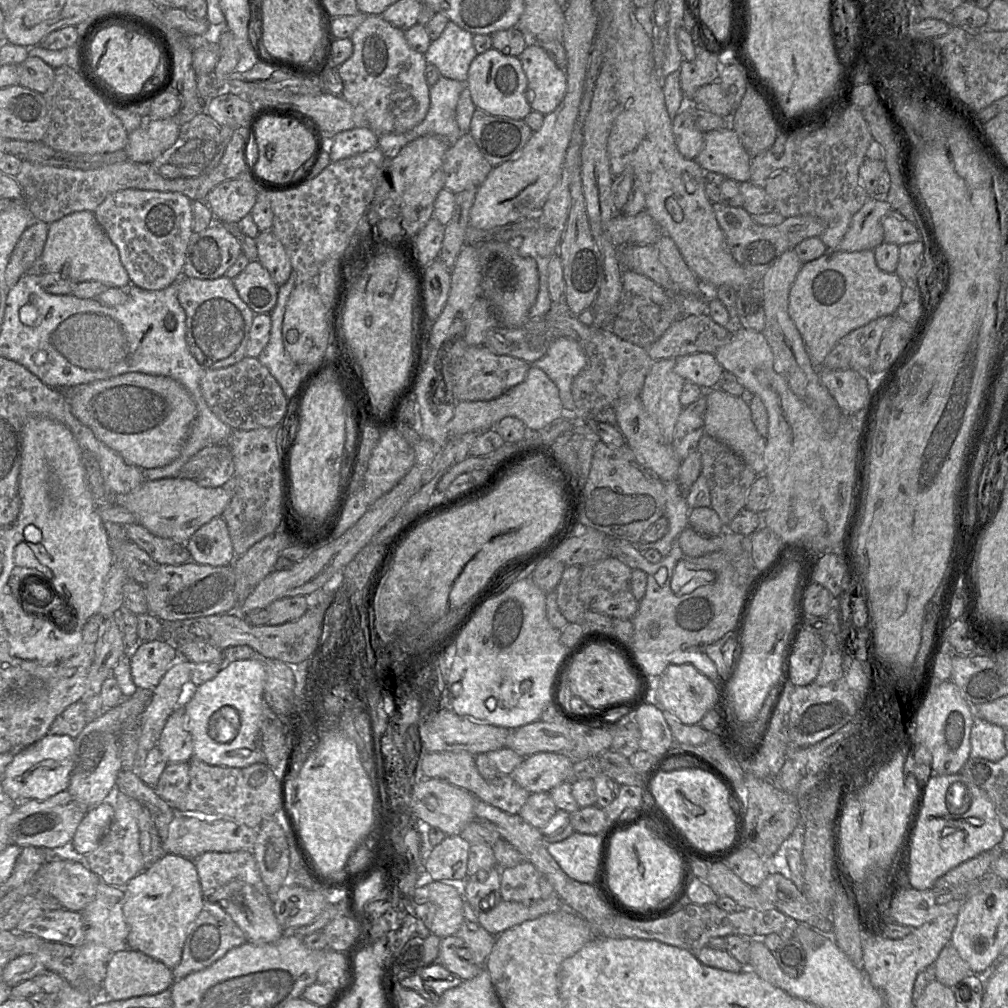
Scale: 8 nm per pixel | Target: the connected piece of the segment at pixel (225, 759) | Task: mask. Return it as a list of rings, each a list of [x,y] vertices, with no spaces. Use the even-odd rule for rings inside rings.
[[[260,659],[226,662],[211,680],[198,686],[184,706],[187,730],[193,740],[193,757],[216,766],[234,768],[265,763],[265,753],[261,750],[260,718],[266,681],[266,664]]]

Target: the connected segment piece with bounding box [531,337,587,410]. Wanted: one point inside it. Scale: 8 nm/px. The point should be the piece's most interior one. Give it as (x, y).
(565, 358)

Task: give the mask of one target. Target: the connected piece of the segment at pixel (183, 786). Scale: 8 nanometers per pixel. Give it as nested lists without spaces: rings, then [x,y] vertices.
[[[188,762],[168,763],[154,786],[156,794],[170,805],[181,802],[189,787],[189,770]]]

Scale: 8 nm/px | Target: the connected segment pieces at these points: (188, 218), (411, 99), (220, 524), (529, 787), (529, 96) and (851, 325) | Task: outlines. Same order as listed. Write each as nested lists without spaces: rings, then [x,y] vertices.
[[[128,188],[109,194],[93,213],[116,245],[130,285],[161,290],[183,275],[185,252],[193,233],[192,200],[186,195]]]
[[[367,16],[350,37],[353,44],[351,57],[337,67],[343,82],[341,96],[357,110],[362,110],[367,127],[376,134],[408,132],[424,120],[429,109],[430,86],[425,77],[427,62],[423,54],[410,48],[404,32],[385,21],[381,16]]]
[[[222,516],[214,517],[201,526],[185,544],[191,560],[202,565],[227,566],[236,557],[227,523]]]
[[[538,753],[524,758],[509,775],[530,794],[548,793],[554,787],[569,781],[574,760],[558,753]]]
[[[530,41],[518,57],[528,80],[526,99],[531,109],[550,114],[565,96],[566,72],[535,41]]]
[[[828,250],[821,257],[804,263],[790,289],[788,313],[803,339],[806,352],[810,358],[812,365],[816,368],[821,368],[829,352],[835,347],[835,345],[840,341],[842,337],[849,334],[853,330],[856,330],[877,318],[887,315],[896,315],[896,311],[901,302],[902,290],[903,282],[896,273],[886,273],[877,266],[873,250],[862,250],[856,252]]]

